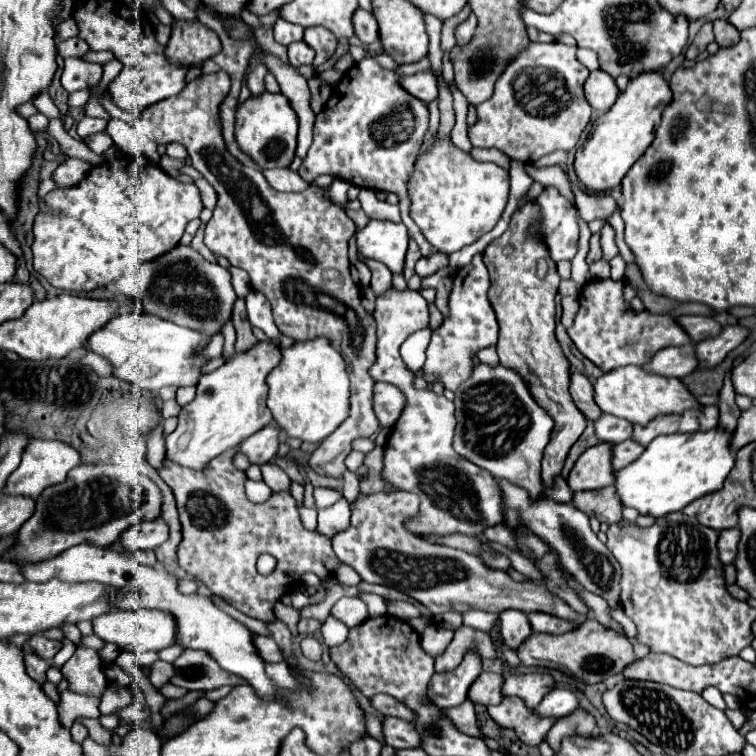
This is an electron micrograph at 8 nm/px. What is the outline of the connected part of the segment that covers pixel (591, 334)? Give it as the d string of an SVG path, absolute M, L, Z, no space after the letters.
M590 280L578 300L580 310L574 318L574 324L568 328L568 336L576 344L576 348L592 360L602 372L610 372L618 366L644 366L652 360L652 356L668 346L684 346L692 340L676 326L676 320L670 316L654 316L646 310L632 312L628 302L622 298L624 282L614 280Z

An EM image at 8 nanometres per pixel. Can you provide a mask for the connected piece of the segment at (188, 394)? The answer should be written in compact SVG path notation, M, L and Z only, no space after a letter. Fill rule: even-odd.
M194 386L180 388L180 390L176 392L176 402L178 402L180 406L186 406L186 404L190 404L190 402L194 400L194 396L196 396L196 388L194 388Z

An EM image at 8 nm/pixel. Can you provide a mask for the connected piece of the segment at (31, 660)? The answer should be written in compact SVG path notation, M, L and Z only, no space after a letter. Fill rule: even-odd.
M26 652L24 662L26 662L28 676L34 678L38 684L44 684L46 682L46 670L50 668L50 664L42 658L36 658L36 654L32 654L32 652Z

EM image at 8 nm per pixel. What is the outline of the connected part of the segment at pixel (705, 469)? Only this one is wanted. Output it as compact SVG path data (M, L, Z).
M720 426L708 432L654 438L636 462L616 474L616 490L622 504L636 508L640 514L658 518L678 512L692 500L720 490L736 460L730 438L732 434Z

